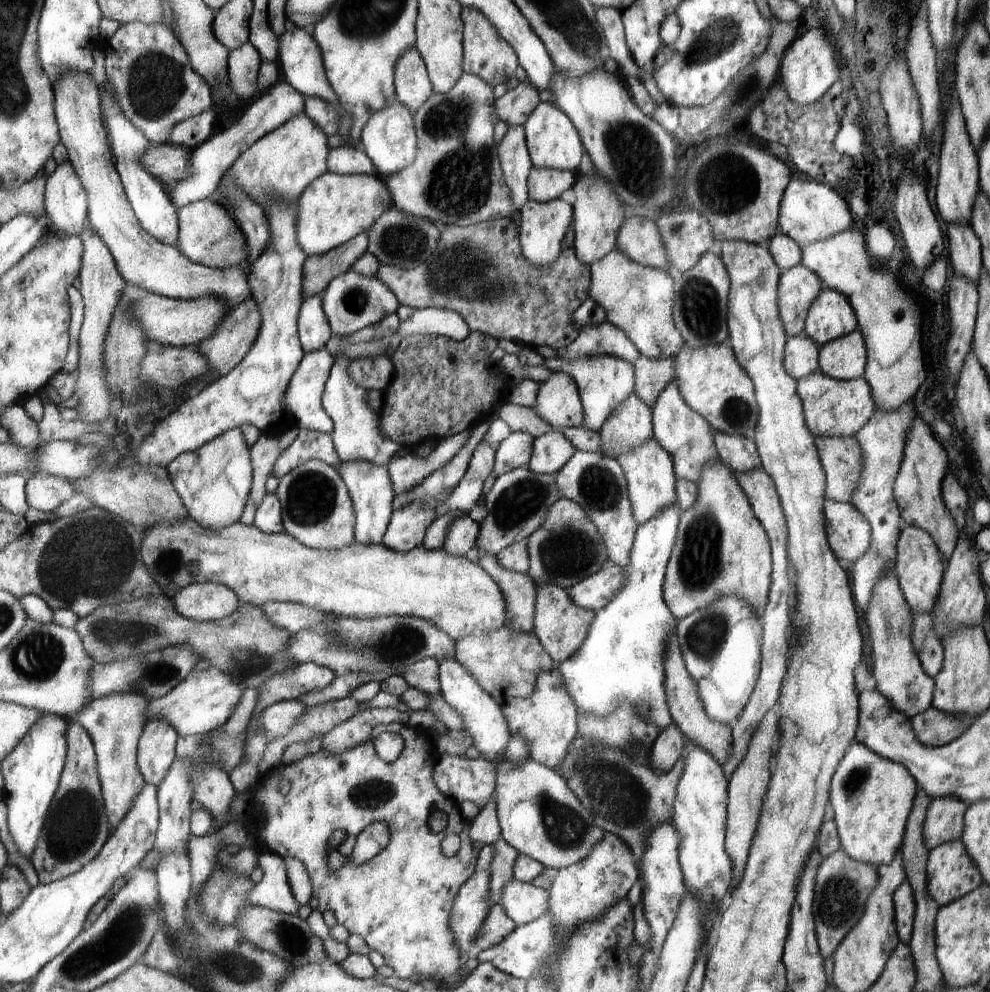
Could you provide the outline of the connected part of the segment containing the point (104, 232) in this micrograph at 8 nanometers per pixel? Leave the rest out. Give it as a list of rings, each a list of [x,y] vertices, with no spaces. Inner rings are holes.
[[[89,72],[64,73],[55,83],[56,120],[59,125],[59,140],[64,143],[67,156],[87,192],[87,214],[91,231],[98,235],[110,250],[122,278],[140,286],[142,292],[156,292],[160,296],[178,300],[194,300],[202,297],[222,297],[229,302],[229,308],[252,297],[247,281],[246,268],[212,268],[187,258],[178,248],[164,244],[141,227],[135,211],[126,200],[120,178],[114,170],[112,154],[108,148],[106,132],[100,122],[98,108],[98,86]]]

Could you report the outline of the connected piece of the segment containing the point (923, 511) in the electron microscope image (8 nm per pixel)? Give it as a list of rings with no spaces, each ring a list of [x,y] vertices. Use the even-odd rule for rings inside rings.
[[[920,416],[915,417],[913,428],[905,445],[905,456],[898,478],[895,480],[894,495],[898,501],[899,512],[904,525],[914,525],[931,533],[943,557],[943,566],[947,567],[954,552],[961,530],[958,530],[942,498],[942,478],[948,468],[946,450],[934,438],[930,425]]]

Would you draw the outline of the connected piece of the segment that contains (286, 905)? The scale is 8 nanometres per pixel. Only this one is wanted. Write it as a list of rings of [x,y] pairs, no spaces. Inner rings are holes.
[[[264,850],[260,853],[259,866],[264,877],[261,882],[255,884],[249,897],[252,906],[297,915],[301,904],[294,898],[290,888],[284,858]]]

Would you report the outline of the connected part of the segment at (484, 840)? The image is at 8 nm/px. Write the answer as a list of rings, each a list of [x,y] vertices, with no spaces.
[[[496,795],[490,796],[486,805],[472,821],[471,839],[479,848],[484,845],[493,846],[495,842],[503,839],[497,817]]]

